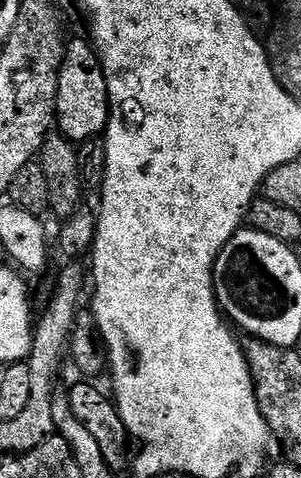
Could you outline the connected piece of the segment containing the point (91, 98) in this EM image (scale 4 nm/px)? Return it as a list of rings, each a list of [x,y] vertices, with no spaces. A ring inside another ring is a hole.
[[[87,39],[67,41],[64,61],[58,78],[55,123],[59,131],[73,142],[92,142],[108,127],[108,78],[100,65],[96,49]],[[85,40],[85,41],[84,41]]]

